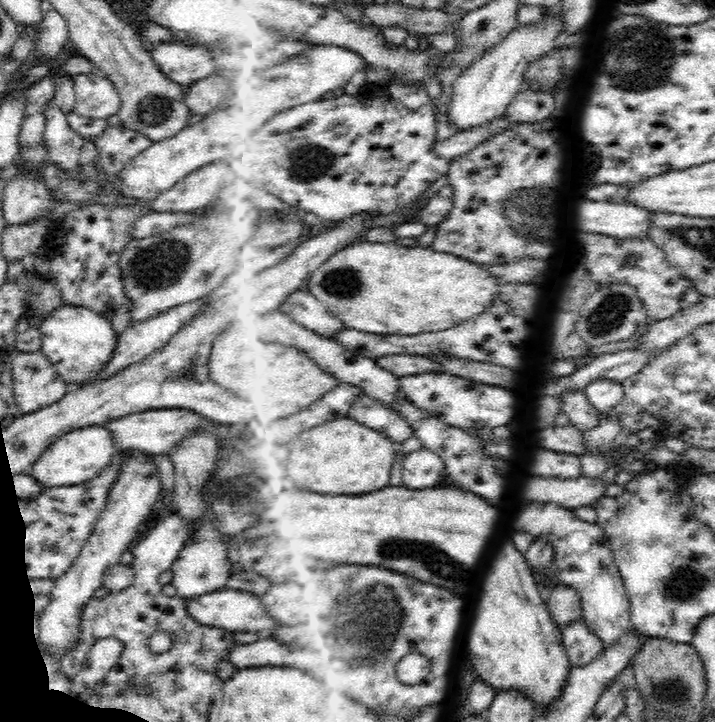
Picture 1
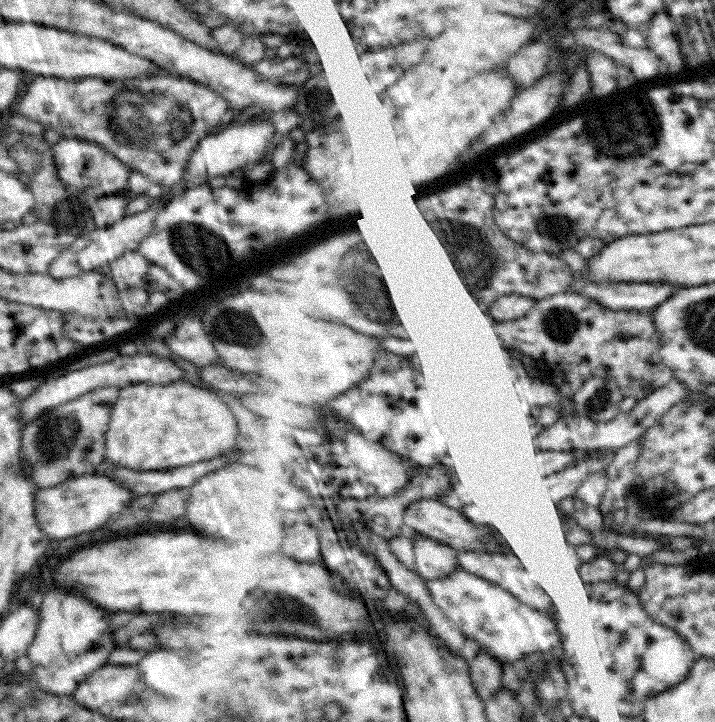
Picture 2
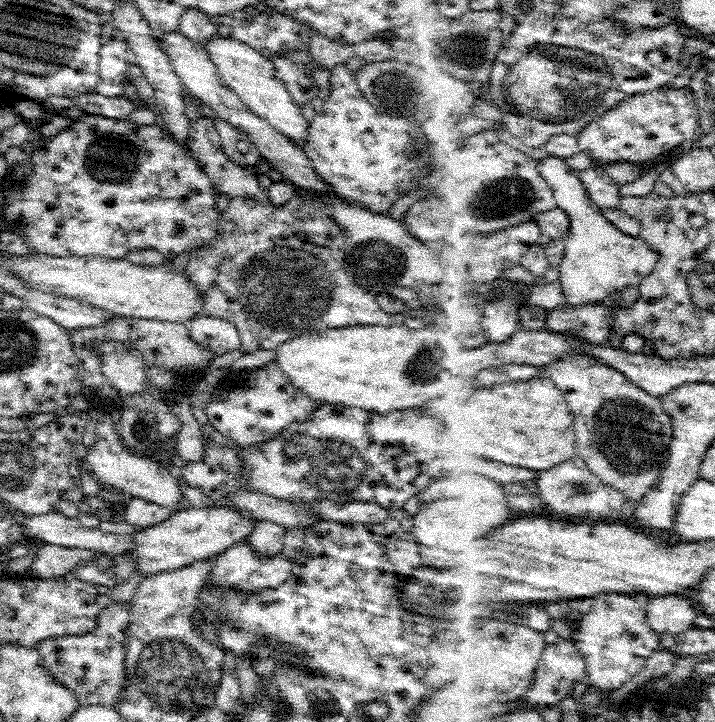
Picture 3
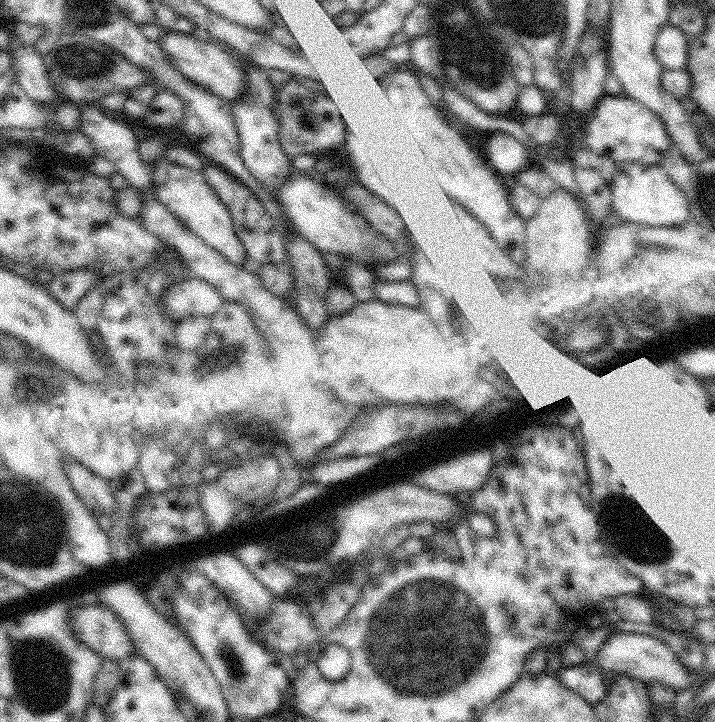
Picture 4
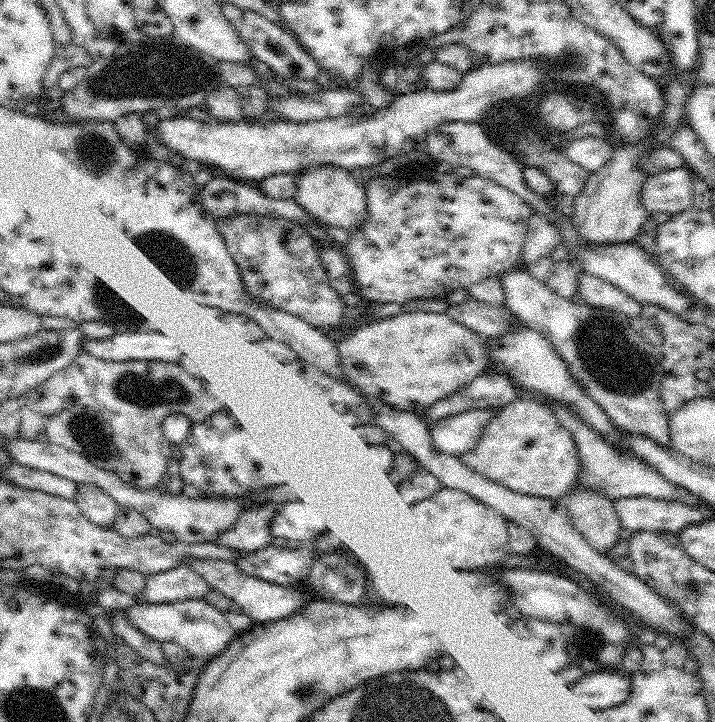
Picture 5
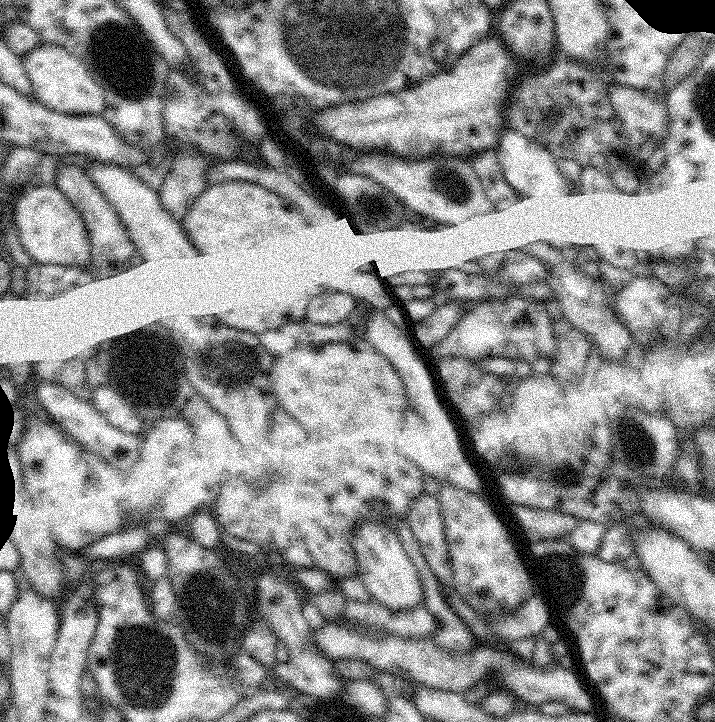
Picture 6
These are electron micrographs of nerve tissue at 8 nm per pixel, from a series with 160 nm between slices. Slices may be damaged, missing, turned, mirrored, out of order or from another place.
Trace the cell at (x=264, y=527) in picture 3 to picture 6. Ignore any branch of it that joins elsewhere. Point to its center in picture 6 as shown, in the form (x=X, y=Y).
(x=528, y=168)

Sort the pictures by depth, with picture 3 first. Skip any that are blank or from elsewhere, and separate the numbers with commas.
3, 2, 1, 5, 6, 4

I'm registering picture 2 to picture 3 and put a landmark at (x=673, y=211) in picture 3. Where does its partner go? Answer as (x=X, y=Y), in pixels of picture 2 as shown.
(x=26, y=246)

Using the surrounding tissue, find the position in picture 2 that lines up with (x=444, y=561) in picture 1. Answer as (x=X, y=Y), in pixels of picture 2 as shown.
(x=331, y=630)

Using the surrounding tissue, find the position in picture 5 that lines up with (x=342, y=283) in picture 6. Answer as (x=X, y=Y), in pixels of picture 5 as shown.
(x=447, y=468)

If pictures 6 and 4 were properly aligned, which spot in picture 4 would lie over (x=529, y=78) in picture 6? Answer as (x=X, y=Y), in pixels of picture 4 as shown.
(x=240, y=651)

